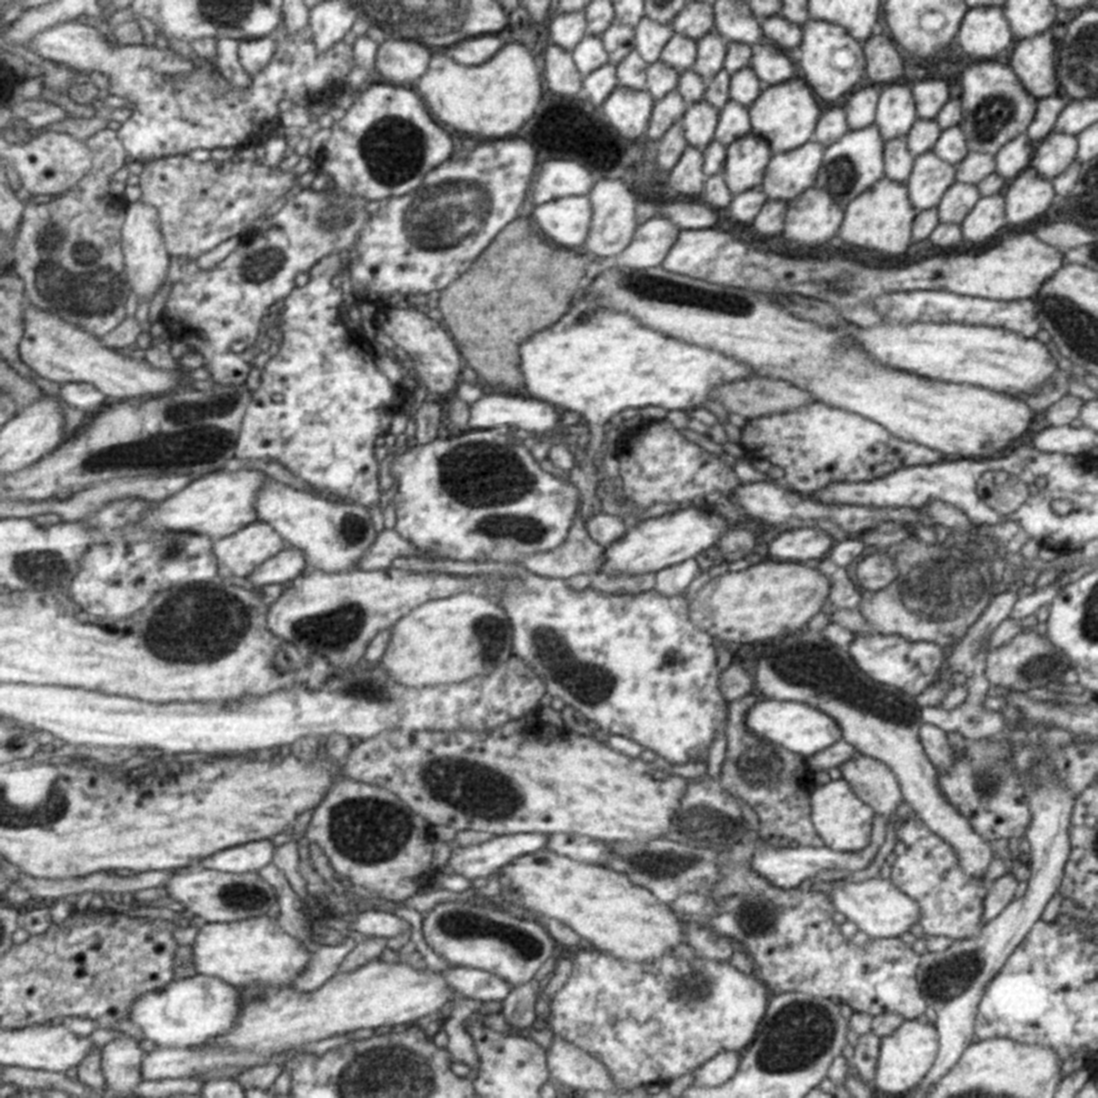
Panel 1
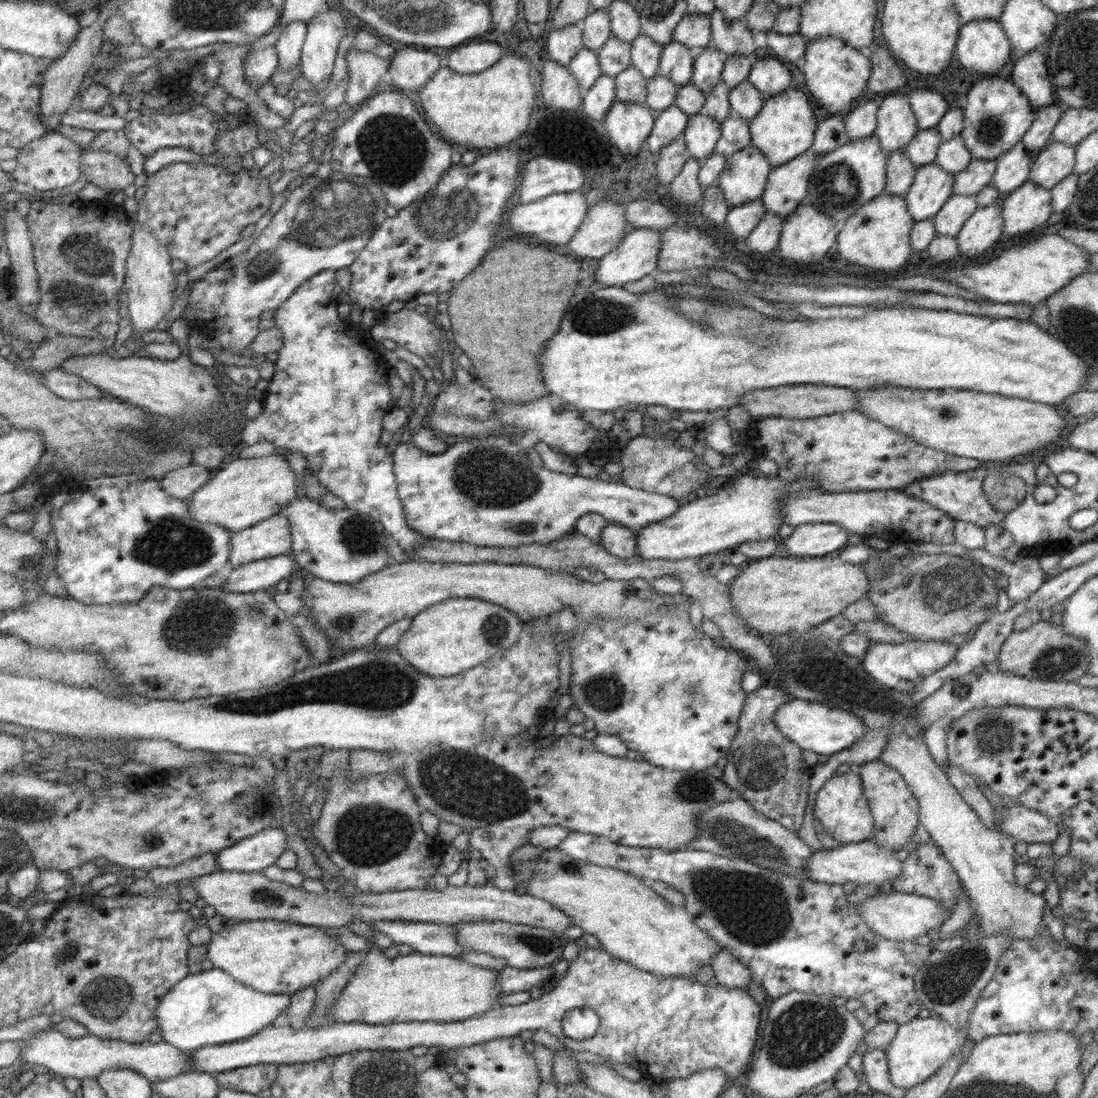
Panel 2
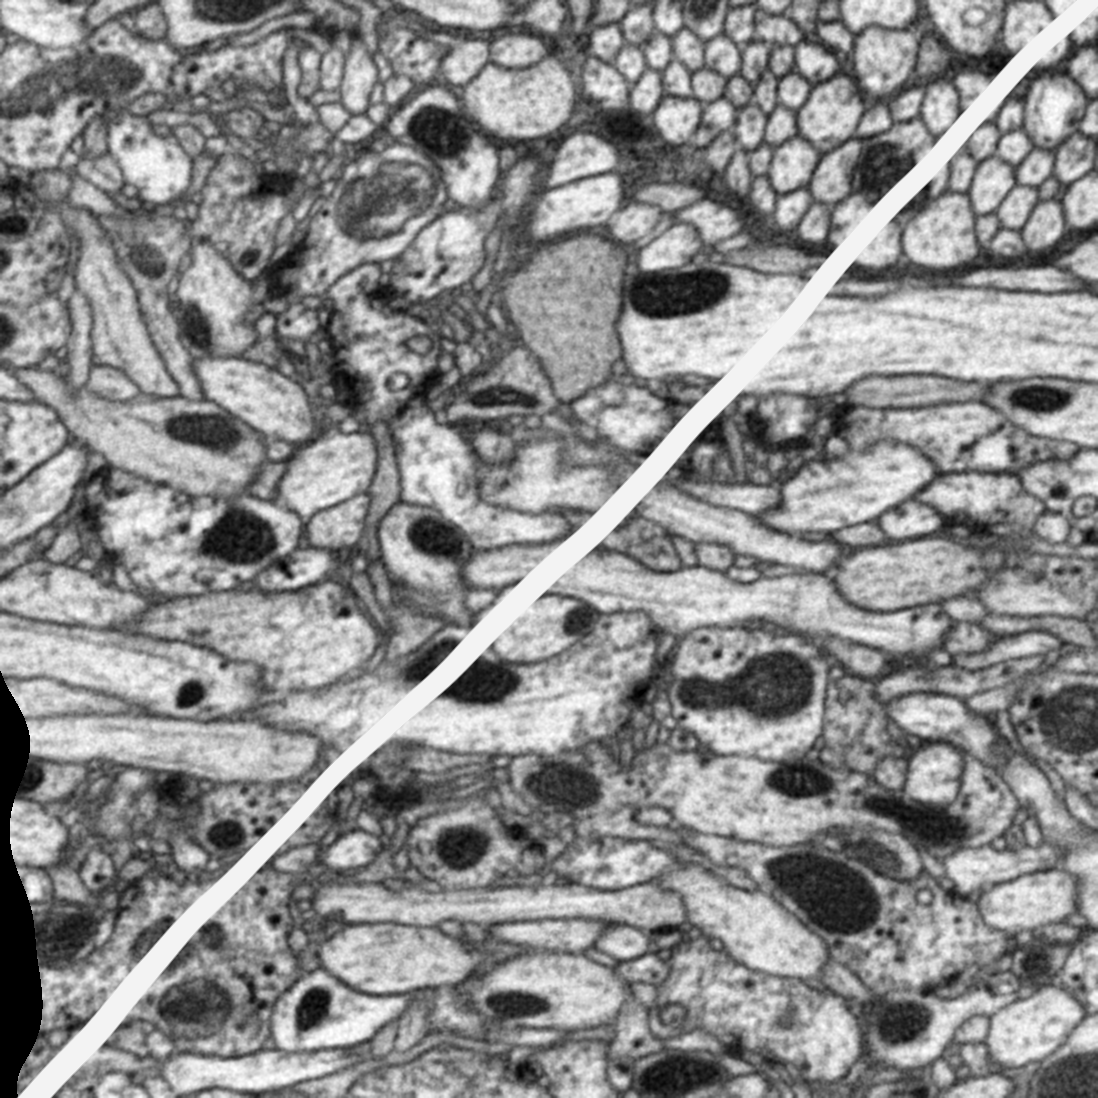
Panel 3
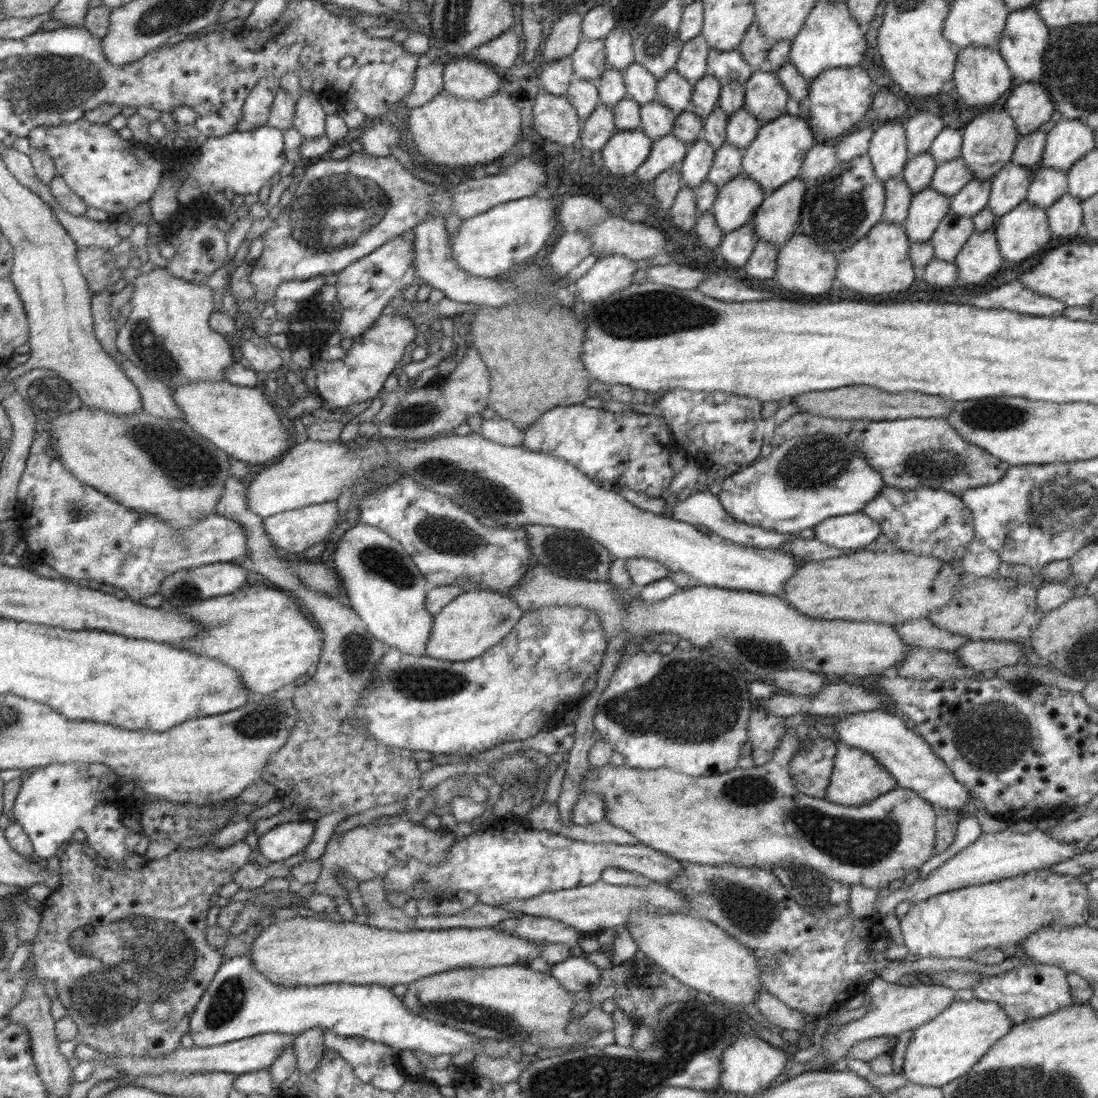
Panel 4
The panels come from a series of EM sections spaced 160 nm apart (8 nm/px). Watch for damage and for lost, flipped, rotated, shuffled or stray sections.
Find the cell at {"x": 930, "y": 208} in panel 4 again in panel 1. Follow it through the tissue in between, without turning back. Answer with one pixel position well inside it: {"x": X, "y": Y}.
{"x": 930, "y": 177}

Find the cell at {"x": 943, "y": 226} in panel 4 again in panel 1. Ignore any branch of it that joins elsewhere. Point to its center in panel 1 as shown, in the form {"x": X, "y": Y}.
{"x": 957, "y": 202}

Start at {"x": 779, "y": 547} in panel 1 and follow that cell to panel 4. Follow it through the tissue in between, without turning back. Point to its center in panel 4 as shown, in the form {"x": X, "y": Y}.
{"x": 850, "y": 531}

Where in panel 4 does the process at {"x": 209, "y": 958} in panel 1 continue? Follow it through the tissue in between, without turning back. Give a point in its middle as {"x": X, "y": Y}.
{"x": 303, "y": 951}

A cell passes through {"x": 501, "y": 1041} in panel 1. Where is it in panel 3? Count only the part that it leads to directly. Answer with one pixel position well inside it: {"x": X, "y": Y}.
{"x": 576, "y": 1071}

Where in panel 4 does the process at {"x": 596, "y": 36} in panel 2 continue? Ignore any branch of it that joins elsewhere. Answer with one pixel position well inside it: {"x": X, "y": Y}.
{"x": 589, "y": 62}

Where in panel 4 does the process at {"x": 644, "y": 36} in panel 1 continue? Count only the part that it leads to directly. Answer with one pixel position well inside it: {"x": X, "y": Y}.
{"x": 639, "y": 85}

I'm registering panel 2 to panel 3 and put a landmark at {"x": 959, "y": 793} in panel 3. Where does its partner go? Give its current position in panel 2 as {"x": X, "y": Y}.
{"x": 874, "y": 808}

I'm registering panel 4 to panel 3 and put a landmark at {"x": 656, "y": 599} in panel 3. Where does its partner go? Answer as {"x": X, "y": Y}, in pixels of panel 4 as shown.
{"x": 579, "y": 606}

